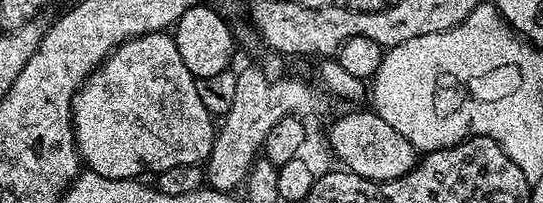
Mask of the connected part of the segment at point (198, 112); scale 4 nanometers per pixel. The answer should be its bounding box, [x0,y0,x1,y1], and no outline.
[71,33,217,179]

